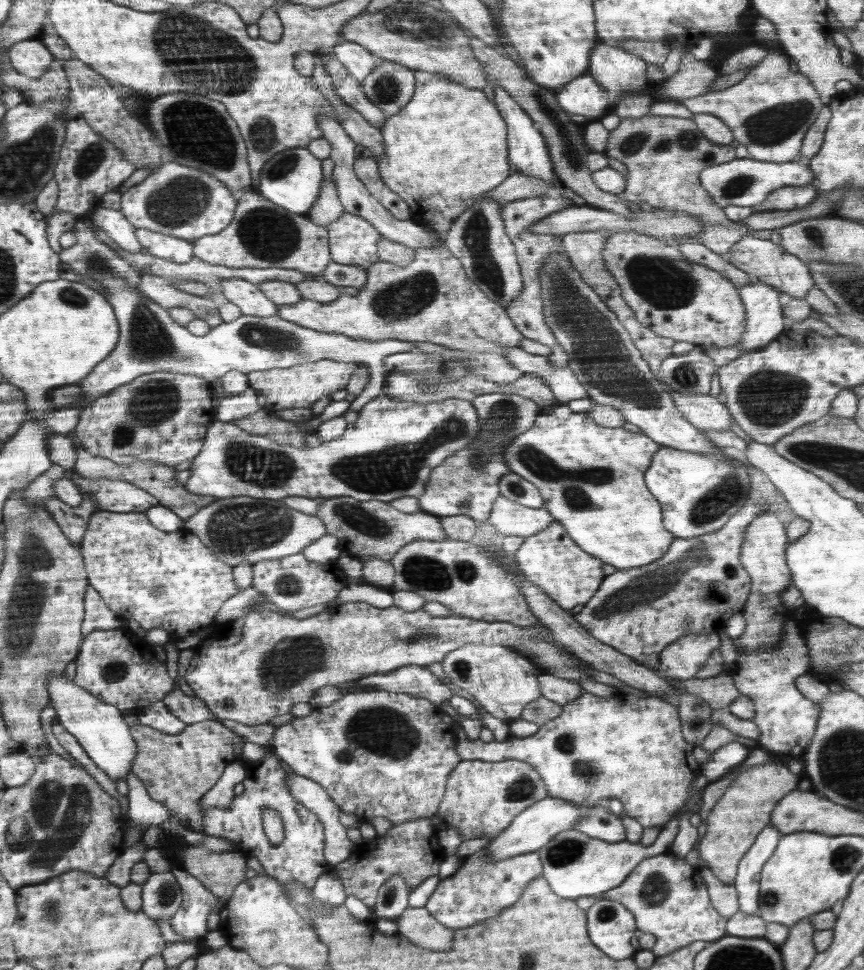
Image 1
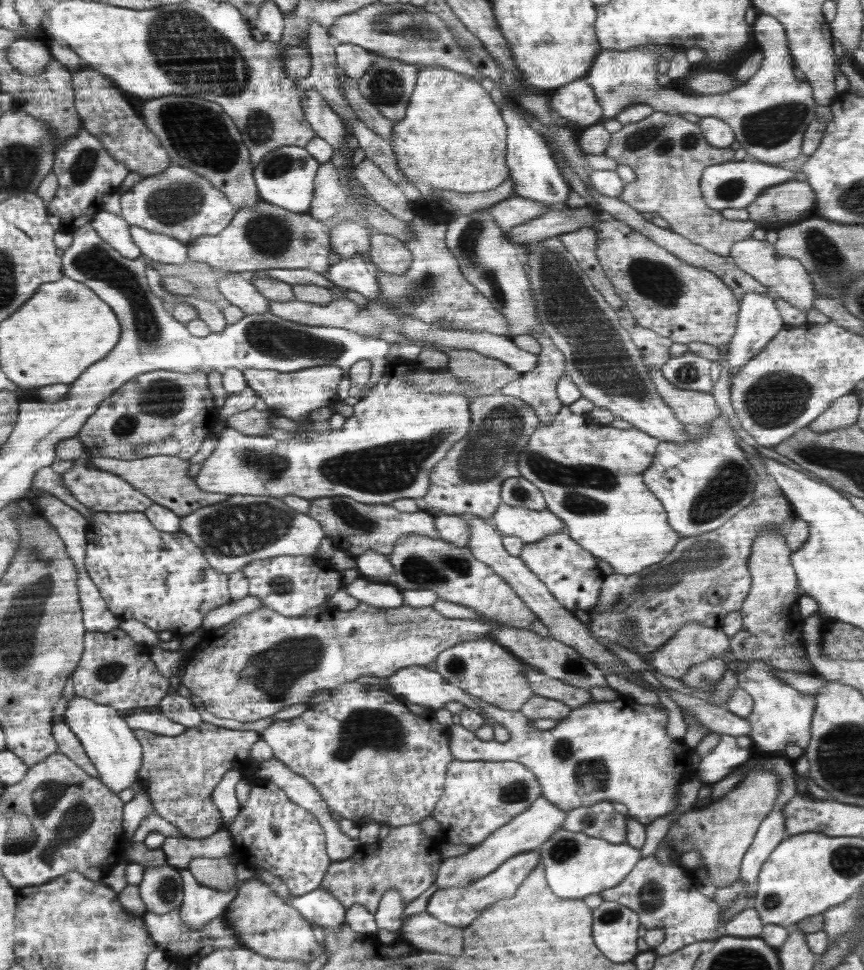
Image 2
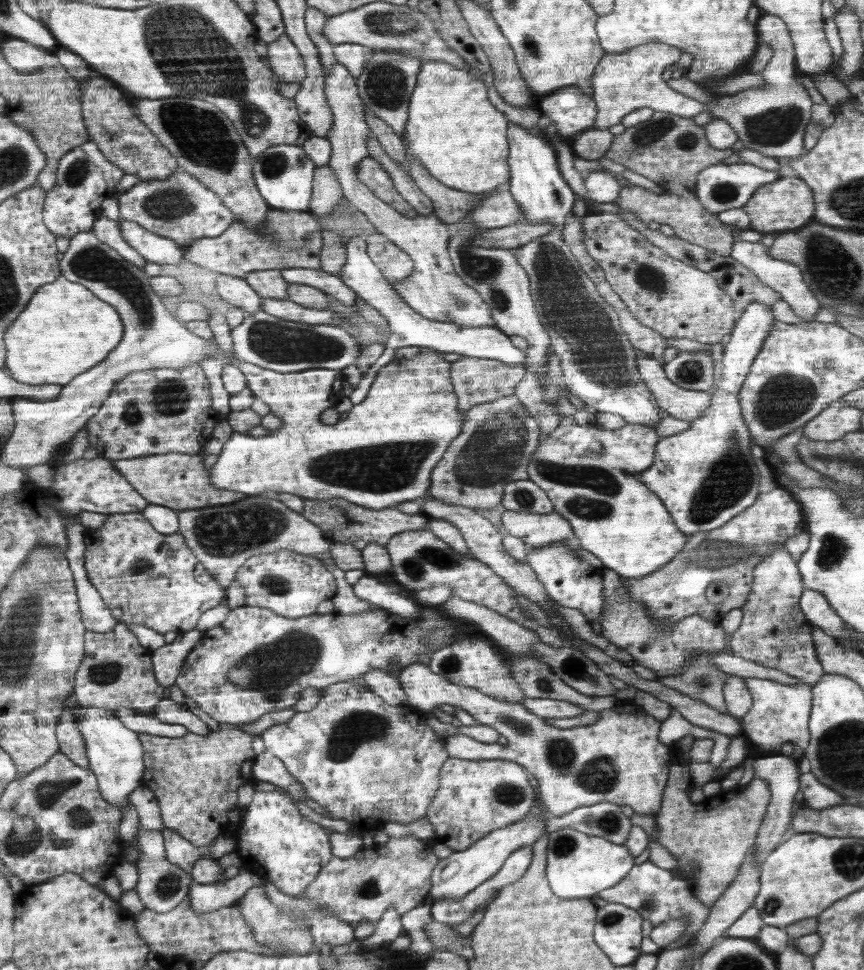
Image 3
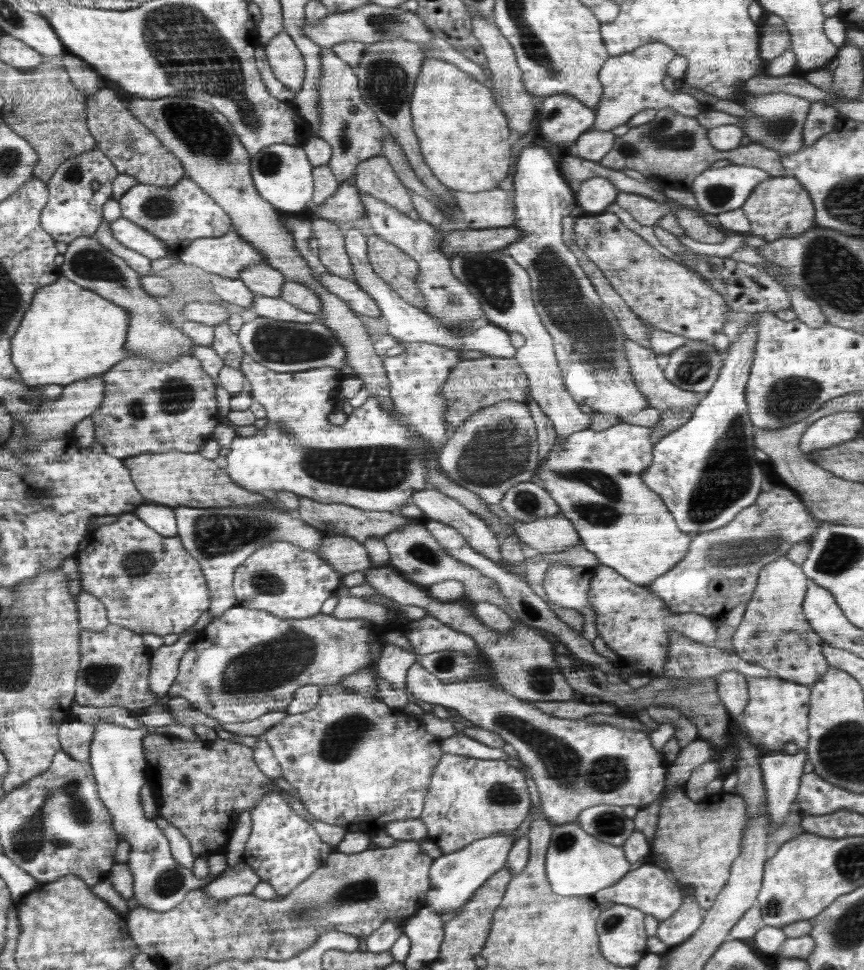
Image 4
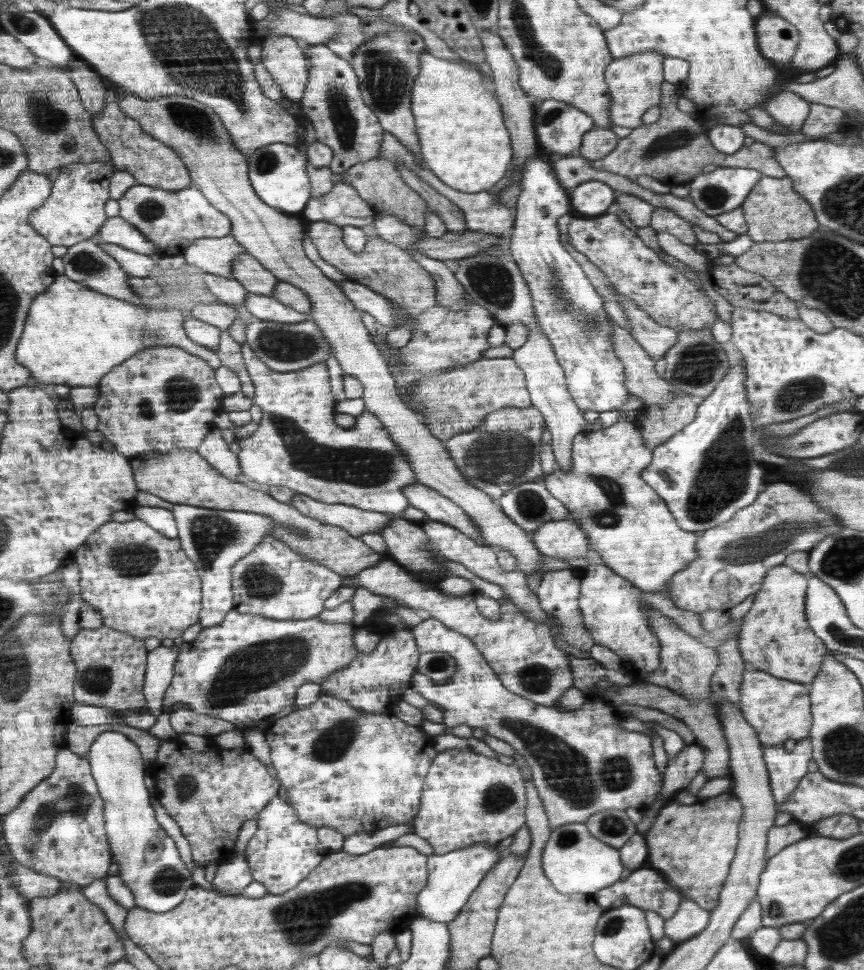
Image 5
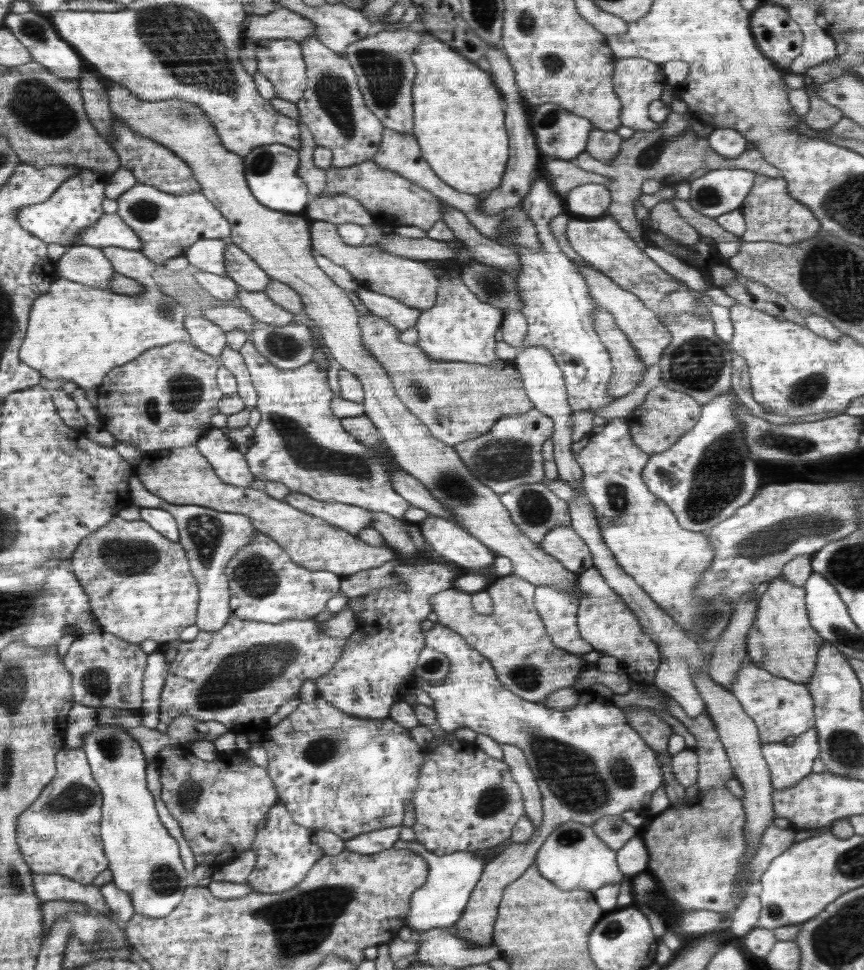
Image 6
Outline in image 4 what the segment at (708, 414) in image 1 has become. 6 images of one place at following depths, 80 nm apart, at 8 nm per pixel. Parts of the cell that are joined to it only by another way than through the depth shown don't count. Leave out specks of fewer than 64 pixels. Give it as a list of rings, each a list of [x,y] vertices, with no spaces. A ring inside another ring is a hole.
[[[624,338],[623,349],[626,353],[627,361],[630,363],[630,370],[634,377],[634,382],[638,390],[648,399],[649,406],[658,408],[660,411],[672,410],[693,410],[697,407],[704,395],[692,391],[682,390],[674,386],[663,373],[663,370],[658,366],[656,357],[650,349],[642,347],[630,339]]]

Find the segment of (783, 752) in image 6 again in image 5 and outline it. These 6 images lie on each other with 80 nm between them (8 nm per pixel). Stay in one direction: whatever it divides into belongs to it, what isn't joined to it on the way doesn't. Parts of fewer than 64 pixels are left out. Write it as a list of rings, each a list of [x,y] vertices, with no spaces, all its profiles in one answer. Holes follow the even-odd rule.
[[[810,737],[796,742],[792,751],[780,747],[764,747],[765,760],[770,788],[777,806],[786,802],[791,792],[798,786],[801,778],[808,773],[808,764],[812,762],[812,743]]]

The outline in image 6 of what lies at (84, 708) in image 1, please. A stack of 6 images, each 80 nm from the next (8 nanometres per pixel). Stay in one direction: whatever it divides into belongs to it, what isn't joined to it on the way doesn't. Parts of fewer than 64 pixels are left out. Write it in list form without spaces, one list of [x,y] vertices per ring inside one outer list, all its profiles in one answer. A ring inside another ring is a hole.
[[[111,728],[100,729],[95,733],[92,733],[90,736],[84,738],[84,744],[81,748],[85,751],[85,754],[88,756],[89,765],[92,767],[93,778],[97,781],[98,786],[101,789],[101,794],[105,795],[105,806],[104,813],[101,818],[101,837],[102,842],[105,842],[105,855],[106,858],[110,861],[110,870],[112,871],[112,882],[120,890],[124,890],[130,895],[130,900],[134,910],[138,914],[145,914],[146,916],[152,918],[166,917],[181,904],[182,892],[185,892],[184,888],[189,888],[193,885],[194,880],[192,879],[192,873],[187,871],[184,868],[180,853],[179,853],[179,844],[175,838],[170,836],[170,833],[167,831],[167,828],[162,825],[160,818],[158,817],[158,812],[155,807],[155,800],[148,788],[148,775],[145,770],[148,768],[146,763],[145,756],[142,752],[140,745],[130,737],[126,731],[115,730]]]

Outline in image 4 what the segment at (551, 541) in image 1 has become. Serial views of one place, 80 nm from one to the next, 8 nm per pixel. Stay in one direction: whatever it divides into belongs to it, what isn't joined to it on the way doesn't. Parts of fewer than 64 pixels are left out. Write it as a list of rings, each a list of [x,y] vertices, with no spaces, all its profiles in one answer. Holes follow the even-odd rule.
[[[550,563],[543,580],[544,590],[552,604],[572,608],[583,616],[584,628],[580,634],[591,643],[598,635],[595,610],[587,603],[594,573],[593,567]]]

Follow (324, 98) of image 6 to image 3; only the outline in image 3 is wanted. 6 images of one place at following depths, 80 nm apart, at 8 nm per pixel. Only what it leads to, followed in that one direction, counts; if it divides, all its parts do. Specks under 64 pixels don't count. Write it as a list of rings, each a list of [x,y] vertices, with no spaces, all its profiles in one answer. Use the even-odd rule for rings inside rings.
[[[336,61],[326,75],[324,84],[326,98],[333,114],[333,125],[326,136],[331,142],[331,157],[327,165],[337,176],[343,196],[350,203],[352,210],[364,213],[374,232],[405,250],[414,262],[414,272],[404,282],[390,284],[391,287],[412,310],[418,311],[424,318],[462,327],[496,327],[490,307],[484,299],[476,290],[462,282],[460,276],[454,272],[448,252],[450,236],[445,224],[435,215],[404,217],[392,209],[392,206],[378,199],[357,177],[357,165],[369,156],[367,140],[372,134],[368,122],[365,121],[368,110],[358,94],[356,77],[350,74],[343,64]]]

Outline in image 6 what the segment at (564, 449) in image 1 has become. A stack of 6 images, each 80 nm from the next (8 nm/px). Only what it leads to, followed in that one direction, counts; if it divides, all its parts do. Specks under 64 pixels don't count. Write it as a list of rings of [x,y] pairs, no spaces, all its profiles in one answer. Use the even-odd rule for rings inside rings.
[[[623,418],[609,419],[602,432],[588,434],[573,442],[572,451],[584,474],[581,485],[583,494],[575,494],[575,490],[571,486],[566,486],[559,478],[545,484],[548,490],[551,490],[558,498],[567,503],[573,500],[575,495],[585,496],[592,505],[599,532],[601,532],[600,536],[622,570],[629,574],[636,581],[636,584],[642,587],[646,594],[649,594],[651,599],[656,601],[658,606],[665,610],[683,630],[691,632],[694,637],[703,636],[707,640],[716,640],[720,632],[723,632],[729,625],[734,612],[734,605],[725,602],[722,592],[713,600],[705,600],[695,596],[695,592],[693,592],[703,572],[713,561],[714,549],[709,543],[706,532],[697,533],[682,528],[668,505],[650,492],[642,480],[641,474],[650,455],[633,441],[626,420]]]

